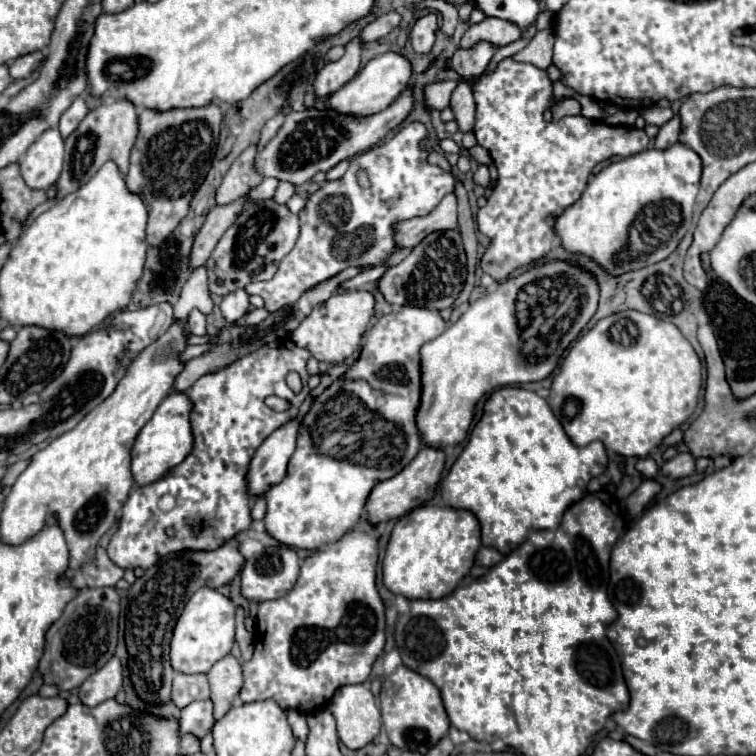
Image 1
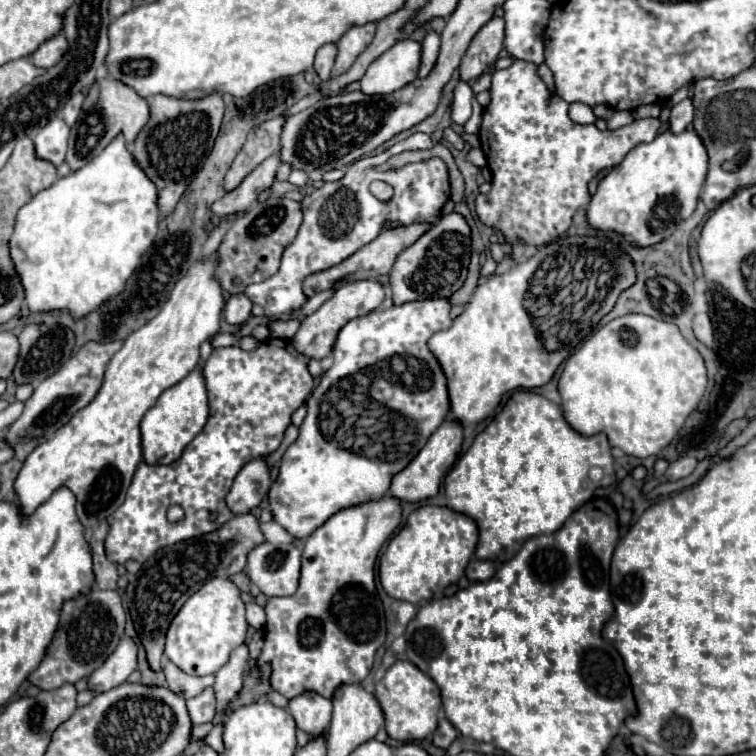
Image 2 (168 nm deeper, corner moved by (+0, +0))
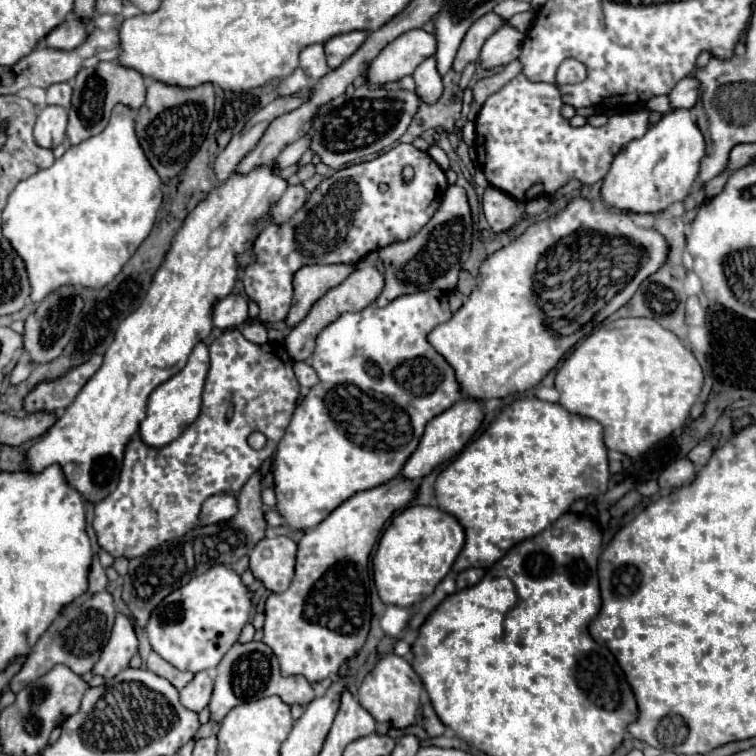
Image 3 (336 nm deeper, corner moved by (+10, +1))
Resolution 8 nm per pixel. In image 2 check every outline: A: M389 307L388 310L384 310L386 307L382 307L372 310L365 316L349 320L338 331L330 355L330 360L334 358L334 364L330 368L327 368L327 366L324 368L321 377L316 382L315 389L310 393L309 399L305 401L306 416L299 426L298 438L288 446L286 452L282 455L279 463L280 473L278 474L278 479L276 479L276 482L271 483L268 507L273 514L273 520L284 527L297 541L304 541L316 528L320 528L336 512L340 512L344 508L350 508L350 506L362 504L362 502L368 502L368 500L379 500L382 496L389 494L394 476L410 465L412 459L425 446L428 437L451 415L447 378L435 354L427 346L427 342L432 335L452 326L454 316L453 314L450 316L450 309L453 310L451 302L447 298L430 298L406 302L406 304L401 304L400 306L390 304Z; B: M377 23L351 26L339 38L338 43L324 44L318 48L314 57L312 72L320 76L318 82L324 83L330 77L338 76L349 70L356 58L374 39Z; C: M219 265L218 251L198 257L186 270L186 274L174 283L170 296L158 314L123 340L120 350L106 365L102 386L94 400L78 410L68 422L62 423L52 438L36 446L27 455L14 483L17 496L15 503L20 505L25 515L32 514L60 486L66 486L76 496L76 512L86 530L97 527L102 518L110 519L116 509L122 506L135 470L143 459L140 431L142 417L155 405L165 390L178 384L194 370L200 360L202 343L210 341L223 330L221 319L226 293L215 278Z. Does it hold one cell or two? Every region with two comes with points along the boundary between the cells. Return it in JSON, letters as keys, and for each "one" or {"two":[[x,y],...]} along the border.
{"A":"one","B":{"two":[[336,43],[336,55],[330,71],[331,76]]},"C":"one"}

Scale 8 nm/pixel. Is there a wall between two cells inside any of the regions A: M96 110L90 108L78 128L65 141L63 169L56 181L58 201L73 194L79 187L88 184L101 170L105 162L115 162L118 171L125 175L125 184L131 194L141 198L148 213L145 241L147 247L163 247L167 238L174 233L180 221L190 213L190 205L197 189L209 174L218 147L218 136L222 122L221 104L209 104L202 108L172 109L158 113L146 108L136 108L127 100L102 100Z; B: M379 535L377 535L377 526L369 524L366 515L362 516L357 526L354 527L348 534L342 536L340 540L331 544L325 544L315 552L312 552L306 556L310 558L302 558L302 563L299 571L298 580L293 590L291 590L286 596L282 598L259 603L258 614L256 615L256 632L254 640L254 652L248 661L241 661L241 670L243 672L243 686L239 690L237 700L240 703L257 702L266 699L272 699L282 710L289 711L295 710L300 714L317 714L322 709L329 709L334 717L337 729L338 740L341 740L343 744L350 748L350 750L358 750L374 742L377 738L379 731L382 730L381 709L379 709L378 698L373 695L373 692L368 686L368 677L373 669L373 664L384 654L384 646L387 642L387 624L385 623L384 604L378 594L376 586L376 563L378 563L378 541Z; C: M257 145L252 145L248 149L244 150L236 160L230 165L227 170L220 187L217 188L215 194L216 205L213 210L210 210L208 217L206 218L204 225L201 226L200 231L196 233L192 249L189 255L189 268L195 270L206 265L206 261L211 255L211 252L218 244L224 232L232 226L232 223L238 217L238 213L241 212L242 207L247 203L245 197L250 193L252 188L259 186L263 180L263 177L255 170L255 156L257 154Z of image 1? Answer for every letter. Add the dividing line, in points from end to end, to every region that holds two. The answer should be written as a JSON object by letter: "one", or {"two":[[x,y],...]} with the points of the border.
{"A":{"two":[[137,109],[137,134],[128,156],[128,171],[126,175]]},"B":{"two":[[367,684],[360,682],[341,685],[334,692],[326,707]]},"C":{"two":[[244,197],[242,196],[224,205],[216,205]]}}

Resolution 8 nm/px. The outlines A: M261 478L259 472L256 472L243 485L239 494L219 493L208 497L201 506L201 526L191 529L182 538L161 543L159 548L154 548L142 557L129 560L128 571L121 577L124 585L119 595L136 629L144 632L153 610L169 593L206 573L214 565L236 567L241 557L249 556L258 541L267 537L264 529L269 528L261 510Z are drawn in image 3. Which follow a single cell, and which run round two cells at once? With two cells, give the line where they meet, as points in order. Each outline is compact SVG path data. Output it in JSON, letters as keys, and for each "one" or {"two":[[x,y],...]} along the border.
{"A":{"two":[[237,494],[236,511],[229,519],[221,523],[204,524],[201,526]]}}

